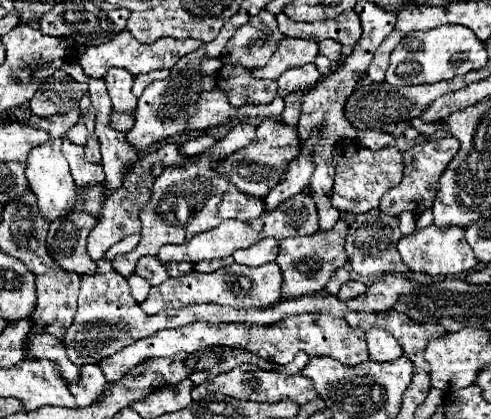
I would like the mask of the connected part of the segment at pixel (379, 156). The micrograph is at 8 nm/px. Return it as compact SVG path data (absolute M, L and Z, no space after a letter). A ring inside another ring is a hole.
M358 145L358 149L350 149L350 147L342 147L338 151L334 149L334 169L336 169L336 177L334 177L332 205L342 213L358 215L358 213L376 209L380 197L388 189L400 183L404 163L402 163L402 153L396 147L384 147L378 151L370 151Z

